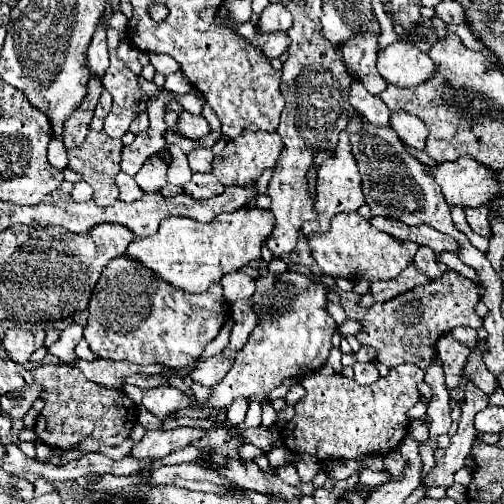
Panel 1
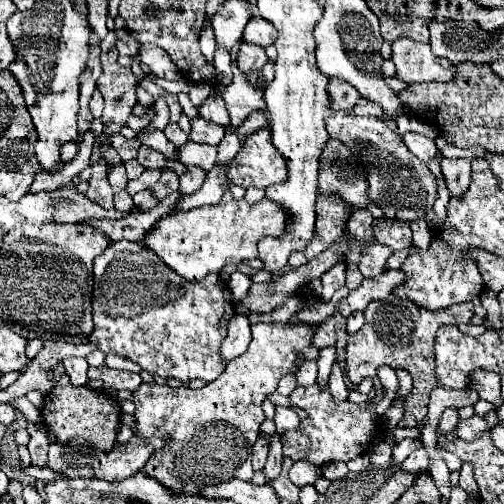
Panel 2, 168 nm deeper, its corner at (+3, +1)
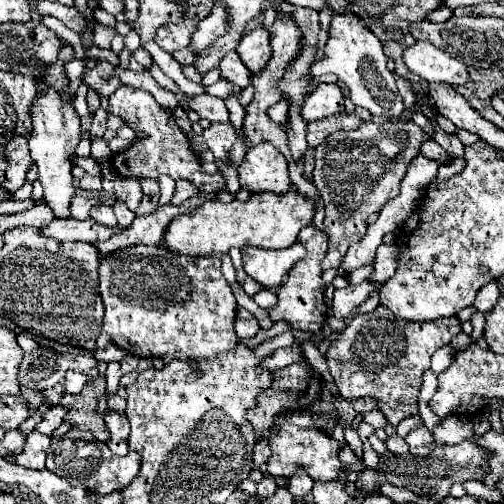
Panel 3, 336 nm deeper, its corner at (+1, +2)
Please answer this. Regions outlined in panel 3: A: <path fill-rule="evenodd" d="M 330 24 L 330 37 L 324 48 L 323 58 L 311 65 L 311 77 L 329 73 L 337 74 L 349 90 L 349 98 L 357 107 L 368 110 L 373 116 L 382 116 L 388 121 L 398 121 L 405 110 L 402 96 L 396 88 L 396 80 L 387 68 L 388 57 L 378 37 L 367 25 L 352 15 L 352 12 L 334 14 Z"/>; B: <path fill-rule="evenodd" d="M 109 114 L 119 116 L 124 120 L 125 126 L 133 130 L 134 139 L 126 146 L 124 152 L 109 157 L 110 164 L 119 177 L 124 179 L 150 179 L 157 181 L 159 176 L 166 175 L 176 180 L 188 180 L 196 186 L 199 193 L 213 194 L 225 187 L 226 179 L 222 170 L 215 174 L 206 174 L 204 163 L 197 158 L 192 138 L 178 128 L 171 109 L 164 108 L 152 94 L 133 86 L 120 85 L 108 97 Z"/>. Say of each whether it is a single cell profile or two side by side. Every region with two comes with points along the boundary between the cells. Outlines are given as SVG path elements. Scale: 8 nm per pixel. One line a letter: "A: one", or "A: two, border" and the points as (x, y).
A: one
B: one

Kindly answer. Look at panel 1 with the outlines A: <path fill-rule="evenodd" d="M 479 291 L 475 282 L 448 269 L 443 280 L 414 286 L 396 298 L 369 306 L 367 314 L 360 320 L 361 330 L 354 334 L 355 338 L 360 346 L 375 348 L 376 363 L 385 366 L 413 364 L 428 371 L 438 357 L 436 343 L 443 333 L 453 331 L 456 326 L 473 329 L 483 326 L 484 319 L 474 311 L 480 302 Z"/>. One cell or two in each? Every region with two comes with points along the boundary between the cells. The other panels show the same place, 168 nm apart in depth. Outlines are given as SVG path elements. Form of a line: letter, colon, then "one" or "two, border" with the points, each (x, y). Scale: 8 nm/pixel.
A: one

